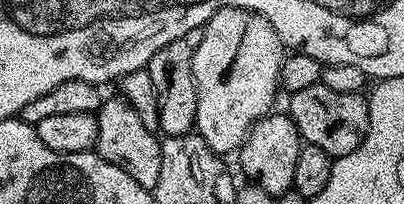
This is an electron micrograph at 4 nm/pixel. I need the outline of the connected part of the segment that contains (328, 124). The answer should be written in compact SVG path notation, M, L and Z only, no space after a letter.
M323 83L304 87L304 91L289 94L288 116L298 128L298 136L308 145L328 151L332 158L343 157L360 147L370 126L370 103L361 92L345 93L330 90Z

